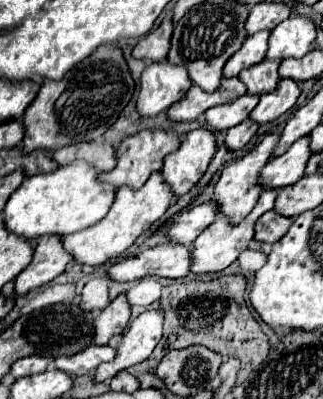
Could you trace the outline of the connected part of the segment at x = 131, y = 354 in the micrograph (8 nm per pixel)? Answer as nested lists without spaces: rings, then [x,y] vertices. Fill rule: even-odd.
[[[163,309],[143,311],[123,333],[115,359],[111,363],[99,365],[99,369],[95,371],[95,381],[111,379],[119,371],[143,363],[153,353],[163,335],[163,315]]]

